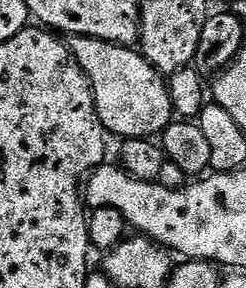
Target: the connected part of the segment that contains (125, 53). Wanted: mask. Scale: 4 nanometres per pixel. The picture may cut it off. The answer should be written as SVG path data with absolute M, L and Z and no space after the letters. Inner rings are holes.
M71 36L68 44L90 81L98 118L107 134L114 136L115 133L118 139L154 139L175 120L169 84L137 48L114 45L95 37Z

